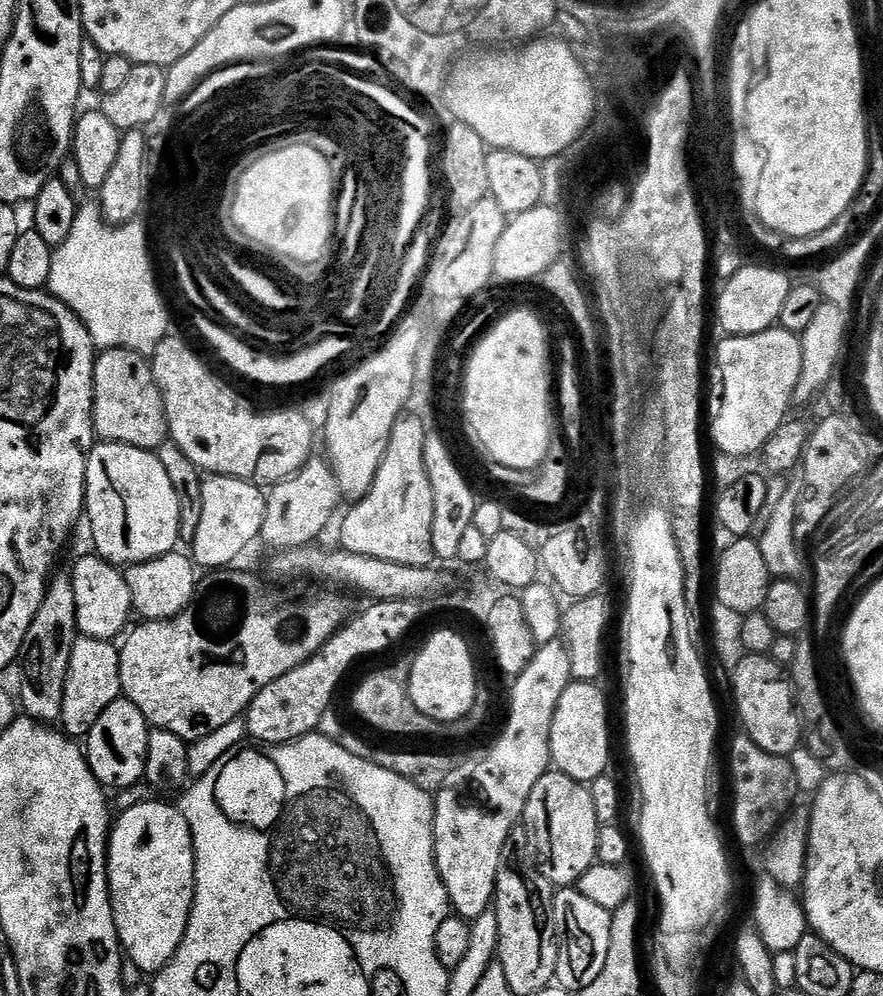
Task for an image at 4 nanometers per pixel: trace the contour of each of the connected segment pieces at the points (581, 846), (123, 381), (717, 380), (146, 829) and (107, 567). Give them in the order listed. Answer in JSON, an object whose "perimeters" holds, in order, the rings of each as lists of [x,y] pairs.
{"perimeters":[[[[550,770],[534,786],[522,821],[530,830],[536,865],[554,886],[576,886],[579,879],[597,863],[598,834],[601,825],[594,814],[594,798],[589,785],[566,774]]],[[[110,348],[97,355],[92,387],[92,426],[101,441],[149,450],[159,449],[169,439],[164,403],[151,363],[145,357],[125,348]]],[[[782,327],[768,328],[764,332],[758,334],[750,334],[749,336],[729,336],[723,337],[724,341],[716,348],[716,369],[712,372],[712,393],[706,396],[706,432],[712,435],[712,444],[724,456],[752,456],[760,454],[766,444],[769,442],[771,435],[789,419],[791,408],[794,408],[794,397],[796,395],[796,387],[798,386],[798,378],[802,374],[802,346],[800,345],[800,337],[795,332],[788,332]]],[[[148,800],[145,804],[136,804],[133,808],[126,809],[117,820],[115,817],[108,838],[108,890],[112,893],[112,913],[116,923],[116,933],[120,939],[121,949],[126,953],[127,959],[132,960],[136,966],[140,967],[144,974],[155,974],[162,971],[174,958],[174,954],[186,934],[186,926],[188,925],[190,910],[196,893],[196,851],[192,841],[192,831],[179,807],[172,805],[171,808],[168,804],[159,804],[156,800]]],[[[89,554],[70,569],[70,575],[74,586],[76,627],[79,635],[95,640],[115,641],[129,627],[128,619],[133,619],[134,616],[130,586],[126,582],[124,572],[117,565],[103,560],[101,556]]]]}

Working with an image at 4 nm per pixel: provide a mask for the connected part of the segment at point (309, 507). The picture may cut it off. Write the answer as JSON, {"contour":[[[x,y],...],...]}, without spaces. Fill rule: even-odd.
{"contour":[[[309,459],[295,476],[283,480],[267,493],[266,518],[262,522],[260,540],[268,543],[272,550],[306,548],[319,541],[316,539],[327,530],[336,507],[342,504],[338,478],[332,465],[327,459],[316,459]]]}

